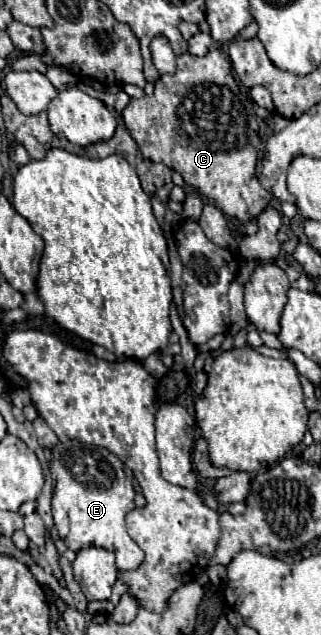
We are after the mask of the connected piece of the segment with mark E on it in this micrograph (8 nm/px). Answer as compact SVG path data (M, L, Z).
M75 439L53 447L49 465L55 481L51 509L55 529L63 543L73 551L91 545L113 551L119 571L135 571L143 563L145 555L129 537L125 523L125 515L135 509L133 471L125 467L123 461L111 451Z

